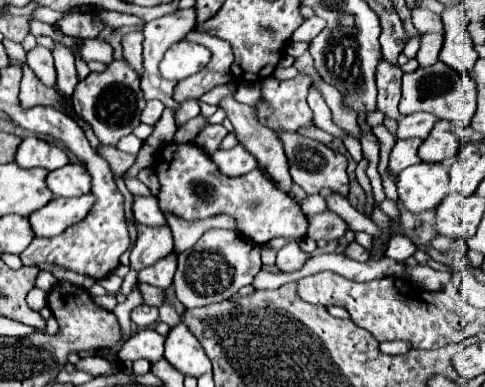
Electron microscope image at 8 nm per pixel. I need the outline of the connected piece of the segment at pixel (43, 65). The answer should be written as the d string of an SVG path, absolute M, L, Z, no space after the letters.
M37 46L35 50L27 52L27 64L31 70L35 70L35 76L39 76L45 86L53 88L55 66L53 66L53 54L47 48Z

